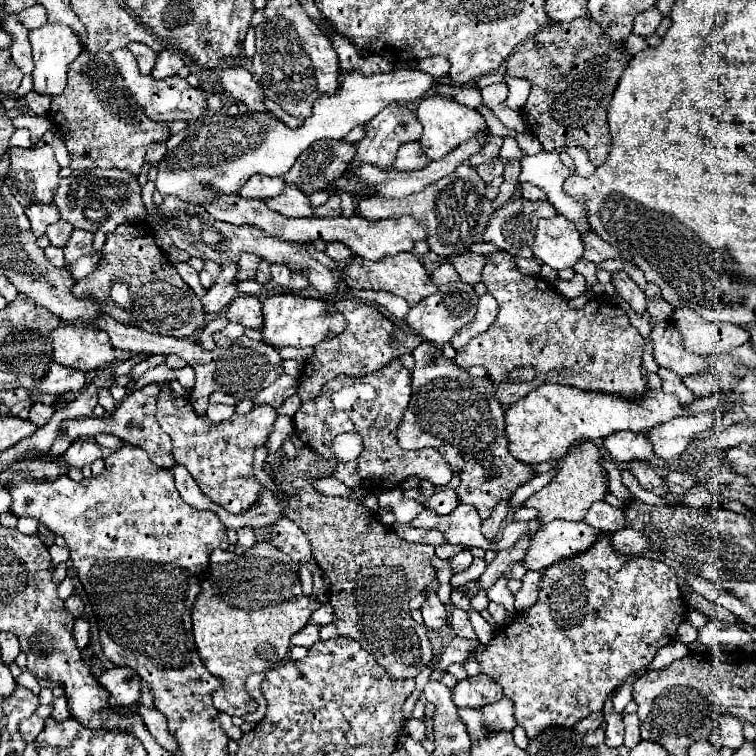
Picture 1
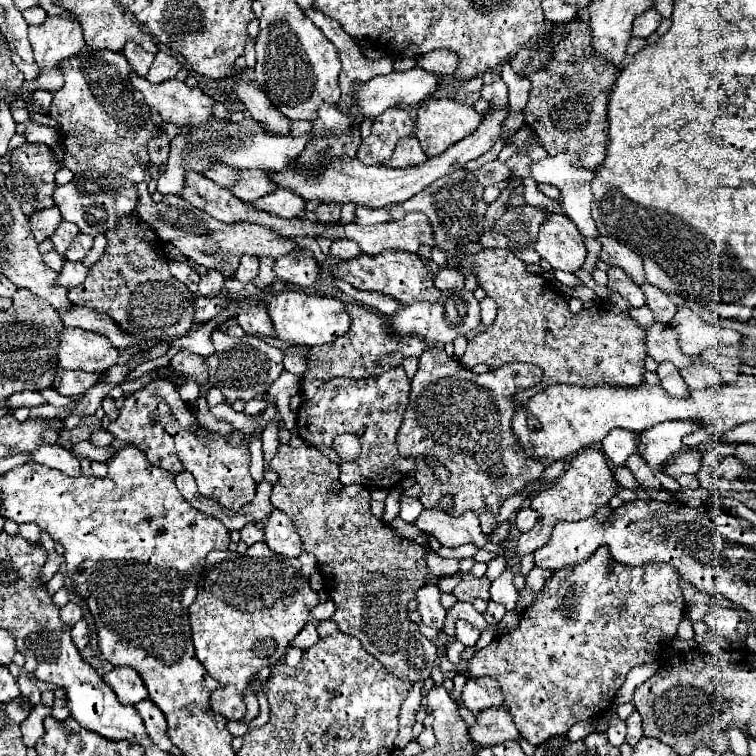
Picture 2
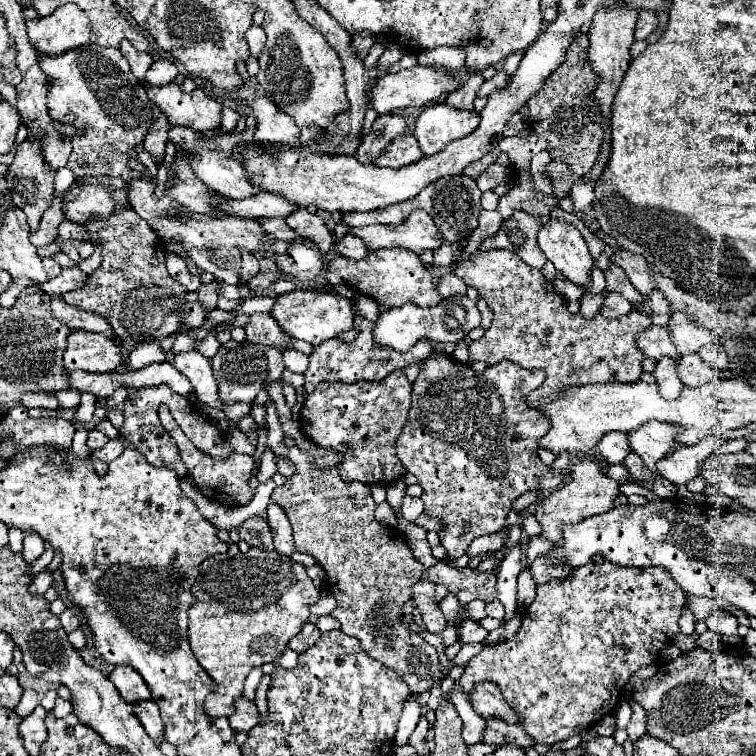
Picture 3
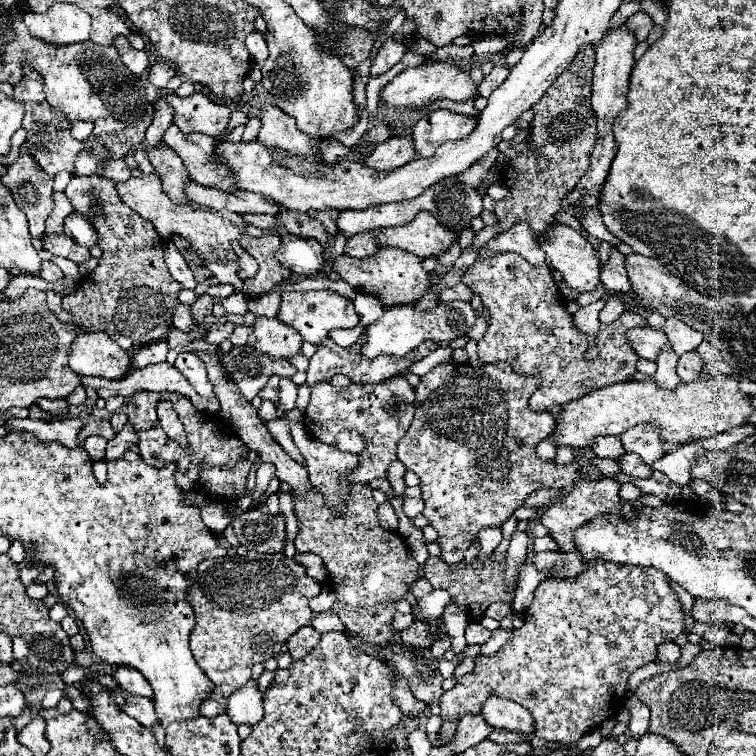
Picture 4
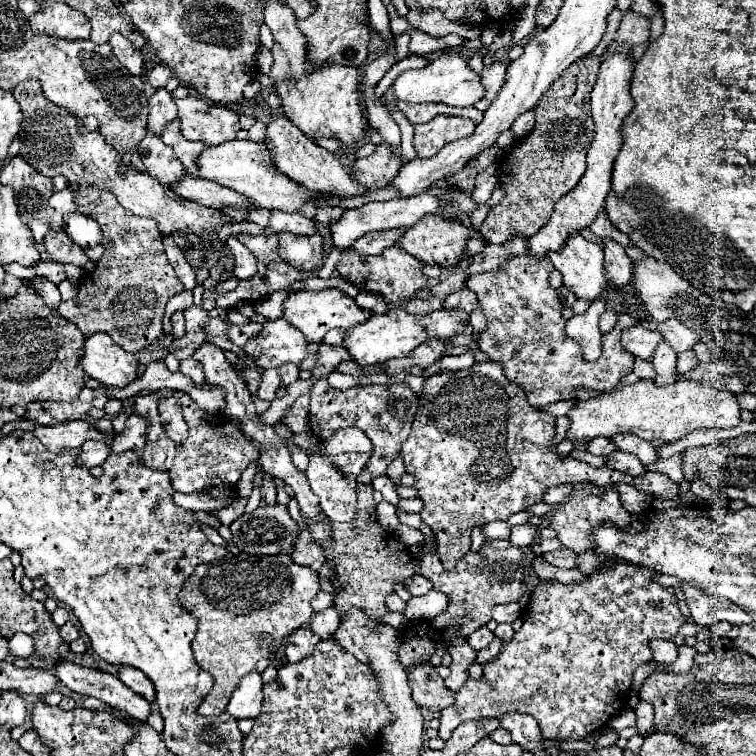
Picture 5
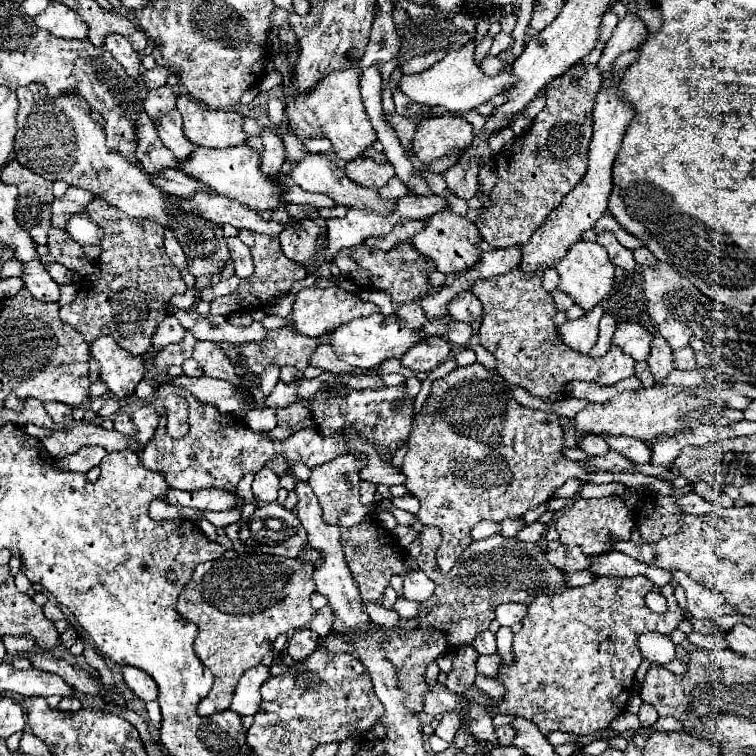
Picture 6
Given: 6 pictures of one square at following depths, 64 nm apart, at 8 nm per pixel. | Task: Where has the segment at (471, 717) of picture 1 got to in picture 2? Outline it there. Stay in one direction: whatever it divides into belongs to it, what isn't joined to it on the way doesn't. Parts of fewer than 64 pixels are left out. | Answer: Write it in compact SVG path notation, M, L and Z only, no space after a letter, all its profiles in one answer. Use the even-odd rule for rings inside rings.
M506 706L488 708L478 714L478 722L470 728L470 738L482 746L496 746L504 740L520 740L520 732Z

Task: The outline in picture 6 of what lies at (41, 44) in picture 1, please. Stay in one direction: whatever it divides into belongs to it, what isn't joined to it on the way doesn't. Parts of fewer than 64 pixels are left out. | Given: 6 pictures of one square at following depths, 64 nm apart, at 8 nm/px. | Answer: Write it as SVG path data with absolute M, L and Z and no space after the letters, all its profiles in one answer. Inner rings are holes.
M50 2L48 8L40 12L34 20L38 28L44 28L50 34L66 40L84 40L88 36L88 26L80 20L80 16L60 2Z

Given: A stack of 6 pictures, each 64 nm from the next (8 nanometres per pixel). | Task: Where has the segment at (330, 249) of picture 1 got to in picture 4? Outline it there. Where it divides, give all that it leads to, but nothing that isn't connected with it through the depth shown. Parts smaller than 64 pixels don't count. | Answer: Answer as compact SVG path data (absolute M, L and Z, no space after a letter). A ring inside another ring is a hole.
M375 231L364 232L356 234L354 238L350 238L345 245L345 253L350 256L356 256L356 258L364 258L364 256L370 256L374 254L376 250L380 248L376 240Z

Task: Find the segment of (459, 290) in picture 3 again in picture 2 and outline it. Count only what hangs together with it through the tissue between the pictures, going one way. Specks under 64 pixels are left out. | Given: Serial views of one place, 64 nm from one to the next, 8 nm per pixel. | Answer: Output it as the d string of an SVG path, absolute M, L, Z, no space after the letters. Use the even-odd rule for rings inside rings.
M442 268L440 274L434 278L434 286L438 290L462 290L464 288L464 276L456 268Z

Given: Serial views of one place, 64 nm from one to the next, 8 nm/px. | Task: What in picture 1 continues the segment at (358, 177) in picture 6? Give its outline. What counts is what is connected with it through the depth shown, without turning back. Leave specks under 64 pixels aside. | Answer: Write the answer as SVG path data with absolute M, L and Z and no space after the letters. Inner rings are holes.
M408 142L408 144L402 144L402 148L398 148L392 168L396 168L396 170L420 170L428 162L430 160L422 152L420 142Z

